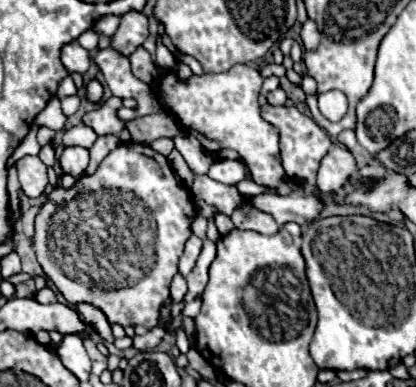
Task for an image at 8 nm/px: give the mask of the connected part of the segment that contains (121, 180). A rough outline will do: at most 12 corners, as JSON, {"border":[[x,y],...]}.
{"border":[[124,142],[48,192],[34,250],[68,304],[158,326],[194,200]]}

